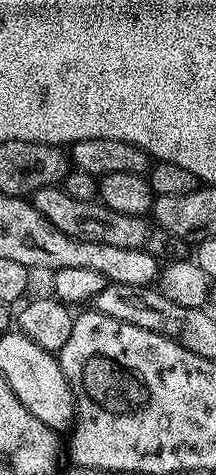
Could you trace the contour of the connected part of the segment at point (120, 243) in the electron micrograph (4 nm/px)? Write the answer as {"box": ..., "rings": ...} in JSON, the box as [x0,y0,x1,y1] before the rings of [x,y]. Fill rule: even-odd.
{"box":[32,185,183,261],"rings":[[[61,185],[36,189],[32,202],[36,213],[40,213],[44,221],[56,225],[60,233],[68,233],[68,237],[76,237],[80,241],[96,241],[96,245],[112,245],[115,249],[140,249],[159,261],[183,254],[183,244],[179,239],[155,223],[153,218],[118,213],[101,201],[75,201],[73,197],[68,197],[68,193],[64,193]]]}

